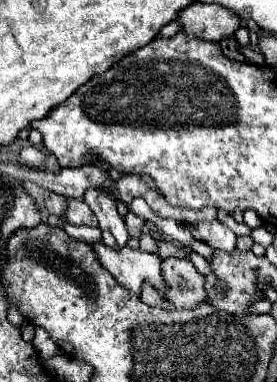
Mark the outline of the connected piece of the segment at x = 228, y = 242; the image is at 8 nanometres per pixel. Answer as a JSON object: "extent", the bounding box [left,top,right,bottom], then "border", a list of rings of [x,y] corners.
{"extent":[189,219,237,251],"border":[[[217,219],[193,223],[189,225],[189,231],[197,241],[203,241],[213,249],[223,249],[223,251],[235,249],[235,239],[237,239],[235,233],[227,225],[219,223]]]}

